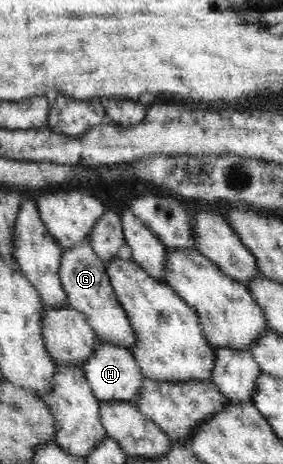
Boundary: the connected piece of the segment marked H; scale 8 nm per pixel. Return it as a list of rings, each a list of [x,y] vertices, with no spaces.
[[[97,338],[95,352],[91,354],[91,358],[87,358],[87,362],[83,362],[81,368],[83,368],[95,397],[100,402],[109,400],[135,402],[143,393],[143,371],[139,368],[135,355],[127,348],[110,342],[103,342]]]

